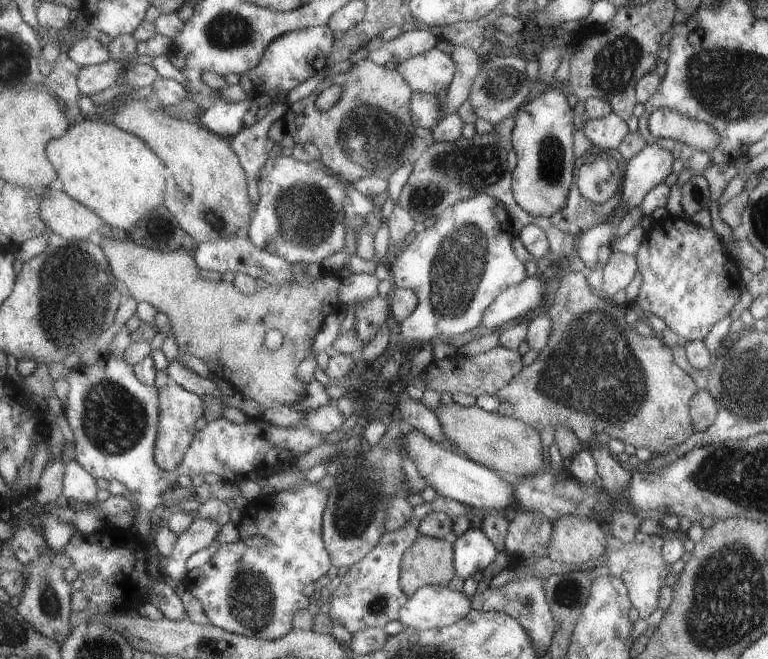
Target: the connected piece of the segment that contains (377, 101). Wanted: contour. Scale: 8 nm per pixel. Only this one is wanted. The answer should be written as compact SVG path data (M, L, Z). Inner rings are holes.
M366 58L352 64L347 72L331 74L331 76L324 78L311 96L290 105L283 118L286 134L293 139L295 144L304 142L314 144L320 151L323 164L347 182L355 183L363 177L389 180L393 173L405 164L405 161L414 163L417 160L418 152L411 150L413 132L415 132L416 127L411 116L413 94L415 91L396 68L389 69ZM335 84L343 88L340 99L328 110L319 110L317 108L319 94Z

